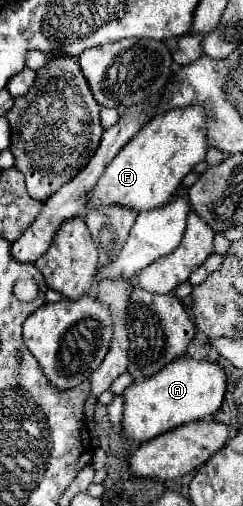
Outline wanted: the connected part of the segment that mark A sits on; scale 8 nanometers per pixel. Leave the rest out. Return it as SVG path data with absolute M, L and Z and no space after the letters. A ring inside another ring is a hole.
M190 356L176 358L168 366L164 366L158 374L142 380L142 382L132 382L124 392L124 418L122 418L122 430L130 442L142 444L148 442L160 434L166 434L182 424L204 420L208 414L216 414L222 406L224 400L224 390L226 390L226 374L216 362L208 360L194 360Z

